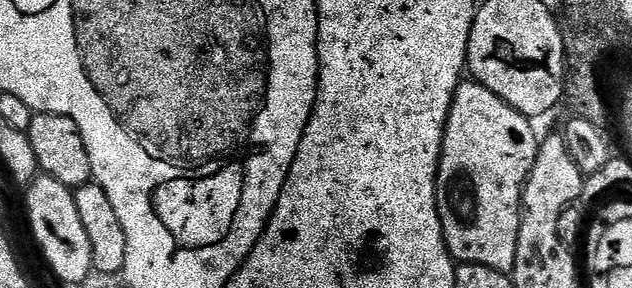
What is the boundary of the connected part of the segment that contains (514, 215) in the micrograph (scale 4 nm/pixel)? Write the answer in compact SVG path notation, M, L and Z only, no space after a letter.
M465 81L457 88L453 104L449 110L449 119L445 123L445 136L441 142L441 160L437 166L437 212L441 218L441 232L445 235L445 243L449 247L449 254L453 256L454 260L461 263L483 265L496 271L512 272L515 265L515 249L519 241L519 225L521 224L521 195L525 191L525 183L528 181L531 169L537 160L539 135L533 132L533 127L534 124L530 120L515 109L511 109L511 105L507 105L507 101L495 97L495 93L491 93L482 83Z

